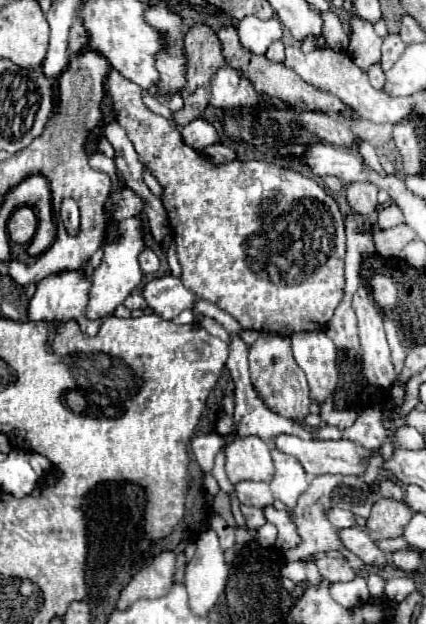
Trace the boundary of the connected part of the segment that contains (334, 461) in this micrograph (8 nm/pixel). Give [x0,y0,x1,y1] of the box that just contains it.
[273,435,379,477]

